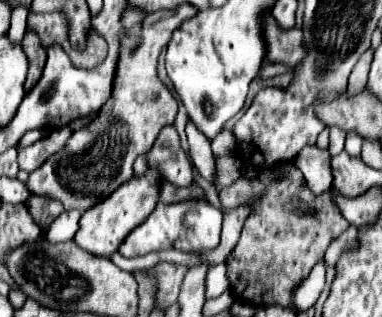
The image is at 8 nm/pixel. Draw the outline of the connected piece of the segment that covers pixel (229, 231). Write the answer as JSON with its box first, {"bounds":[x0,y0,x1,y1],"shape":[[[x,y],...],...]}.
{"bounds":[200,202,252,264],"shape":[[[250,202],[248,204],[242,204],[238,208],[232,208],[232,210],[224,210],[224,220],[222,220],[222,240],[220,240],[220,246],[214,248],[214,252],[202,252],[200,256],[210,262],[210,264],[220,264],[228,258],[228,254],[234,250],[236,242],[238,242],[238,236],[242,232],[242,224],[246,222],[246,218],[250,216],[252,212],[252,206]]]}

